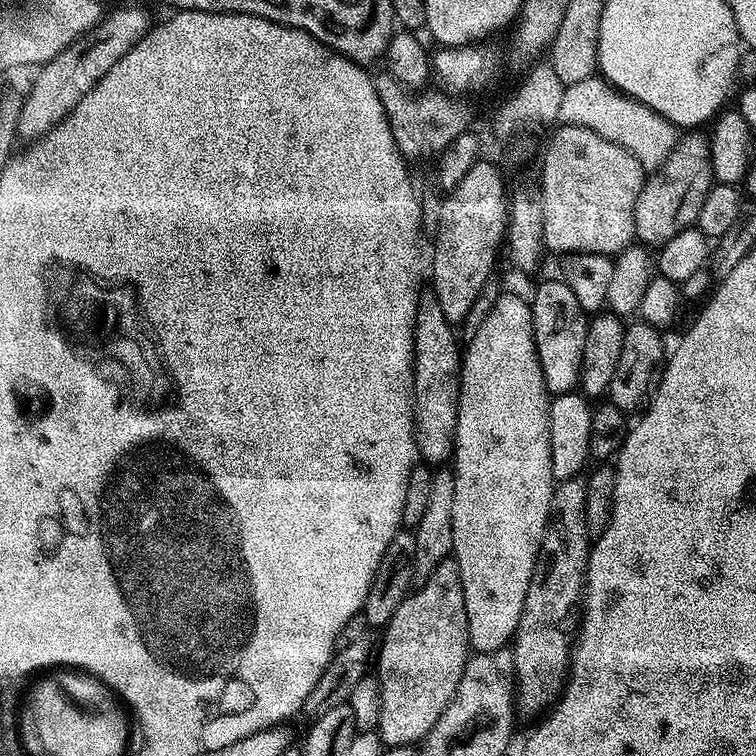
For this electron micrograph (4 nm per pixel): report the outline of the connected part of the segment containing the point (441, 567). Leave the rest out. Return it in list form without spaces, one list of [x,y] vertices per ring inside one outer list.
[[[456,559],[438,562],[436,569],[423,577],[421,584],[424,585],[409,592],[402,606],[394,610],[394,618],[390,618],[383,629],[384,641],[381,644],[379,641],[378,659],[374,664],[382,690],[382,714],[378,731],[381,741],[389,748],[419,745],[430,734],[434,722],[442,718],[442,710],[446,710],[450,698],[454,698],[454,690],[458,690],[458,682],[470,655],[462,574]]]

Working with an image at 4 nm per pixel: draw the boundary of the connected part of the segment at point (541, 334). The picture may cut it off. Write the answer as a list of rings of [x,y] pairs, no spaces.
[[[563,279],[544,280],[530,296],[532,305],[532,333],[536,343],[536,353],[542,366],[544,381],[552,396],[571,392],[580,383],[582,350],[586,350],[589,313],[582,310],[574,290]]]

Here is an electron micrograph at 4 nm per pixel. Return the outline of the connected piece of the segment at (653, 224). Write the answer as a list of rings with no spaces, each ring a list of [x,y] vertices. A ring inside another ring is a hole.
[[[692,130],[681,135],[676,141],[674,150],[645,179],[642,190],[638,194],[638,202],[634,206],[635,239],[644,246],[659,246],[670,242],[674,234],[693,227],[698,218],[698,210],[702,210],[702,202],[706,202],[706,194],[714,183],[712,174],[711,146],[707,135],[699,136],[699,131]]]

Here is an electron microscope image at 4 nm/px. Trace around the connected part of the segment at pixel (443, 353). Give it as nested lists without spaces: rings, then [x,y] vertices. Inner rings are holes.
[[[421,291],[418,310],[414,314],[412,433],[417,457],[428,466],[447,465],[456,451],[462,363],[462,344],[456,341],[456,331],[446,314],[442,314],[442,306],[438,306],[438,298],[433,292]]]

